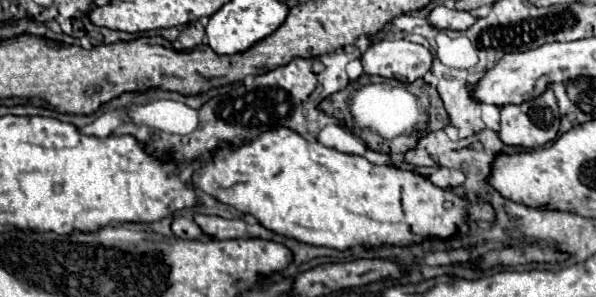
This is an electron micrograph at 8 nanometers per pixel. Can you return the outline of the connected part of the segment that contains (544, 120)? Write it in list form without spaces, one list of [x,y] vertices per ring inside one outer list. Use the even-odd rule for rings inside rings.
[[[548,89],[544,95],[538,99],[526,101],[522,105],[504,105],[500,109],[502,121],[500,121],[500,139],[504,145],[514,145],[514,147],[524,147],[524,149],[538,149],[544,147],[546,143],[554,141],[558,135],[560,127],[560,113],[556,105],[556,97],[552,89]]]

